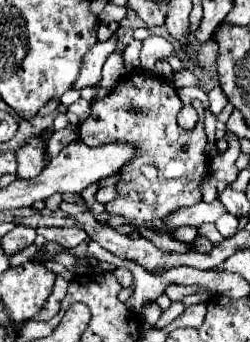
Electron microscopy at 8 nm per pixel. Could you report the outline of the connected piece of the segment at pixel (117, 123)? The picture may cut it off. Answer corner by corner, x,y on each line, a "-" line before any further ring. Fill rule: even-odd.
139,71
119,83
109,97
91,103
91,115
79,125
79,139
91,147
111,143
111,139
131,139
131,143
139,143
139,159
119,171
119,197
105,205
111,215
125,217
127,223
137,229
171,233
163,219
181,207
191,207
201,201
199,183
209,171
207,157
203,155
207,135
201,123
197,123
193,131
177,125
175,117
181,107
183,103
173,87
159,77
-
131,107
137,107
139,113
131,113

